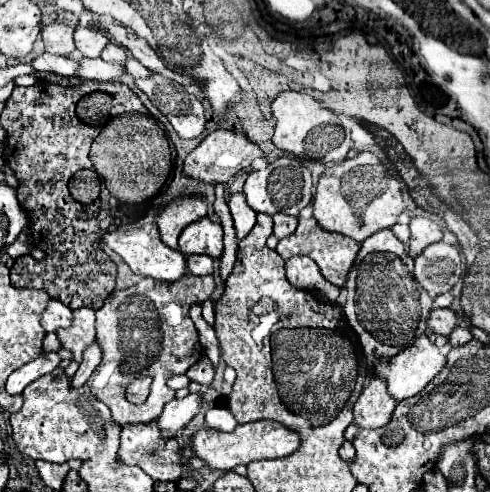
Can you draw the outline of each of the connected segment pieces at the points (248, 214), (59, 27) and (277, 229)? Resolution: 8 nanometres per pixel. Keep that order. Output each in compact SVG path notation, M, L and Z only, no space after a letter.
M234 192L230 196L230 212L232 212L232 218L234 218L234 228L236 228L236 238L242 240L254 226L256 222L256 214L246 206L246 200L244 200L244 194L242 192Z
M48 24L42 28L42 40L46 46L46 52L50 54L62 54L68 56L76 50L74 46L74 28L66 24Z
M274 214L272 218L274 218L274 236L278 240L292 234L296 230L296 226L298 226L298 218L288 216L288 214Z

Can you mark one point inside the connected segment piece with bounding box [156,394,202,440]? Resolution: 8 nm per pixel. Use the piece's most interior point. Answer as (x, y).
(177, 413)

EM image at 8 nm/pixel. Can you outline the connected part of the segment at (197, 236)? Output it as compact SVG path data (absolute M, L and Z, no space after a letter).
M205 217L186 226L178 244L182 254L208 254L220 258L223 252L223 230L219 223Z

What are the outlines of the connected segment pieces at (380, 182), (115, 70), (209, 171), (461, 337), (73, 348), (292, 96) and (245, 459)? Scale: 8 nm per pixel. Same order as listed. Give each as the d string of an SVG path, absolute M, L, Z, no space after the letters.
M360 152L358 156L330 166L318 178L314 194L314 218L324 230L346 234L356 242L364 242L378 230L396 224L404 210L402 192L398 184L398 172L388 174L386 166L370 152Z
M82 58L78 62L78 72L76 76L82 80L106 80L106 82L114 82L124 74L122 66L116 64L108 64L102 58Z
M216 130L216 132L210 132L188 154L188 158L184 160L184 176L196 178L196 180L206 182L206 184L226 184L236 172L244 170L246 166L252 164L254 158L260 158L260 156L264 156L260 152L260 148L252 140L248 140L246 136L234 134L230 130Z
M458 326L454 330L455 331L452 331L452 333L448 337L449 343L452 347L463 345L473 338L471 332L466 328Z
M78 308L74 312L74 322L70 328L60 328L56 330L56 336L62 344L62 348L72 352L72 360L80 362L82 352L92 346L94 342L94 310L92 308Z
M288 90L288 92L278 94L272 100L270 110L272 110L272 118L276 120L272 144L298 158L322 160L328 150L340 146L344 140L344 130L338 122L338 116L330 108L326 108L320 100L316 100L304 92Z
M256 420L248 424L238 424L232 432L220 432L214 428L204 426L192 436L192 452L196 458L206 462L212 470L232 470L238 464L248 464L252 460L266 460L266 458L282 458L292 454L298 448L298 434L284 428L280 422L274 420Z

